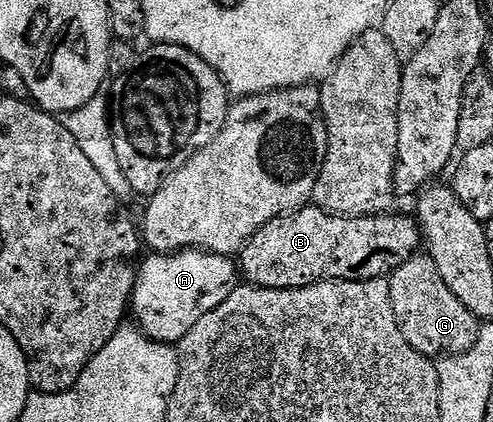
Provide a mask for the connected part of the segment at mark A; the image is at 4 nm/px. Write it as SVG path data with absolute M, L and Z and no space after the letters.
M202 249L153 253L147 257L144 264L139 265L134 280L132 316L137 320L137 327L150 340L162 344L177 345L200 318L224 302L235 287L235 278L238 278L238 268L231 257L216 256Z

